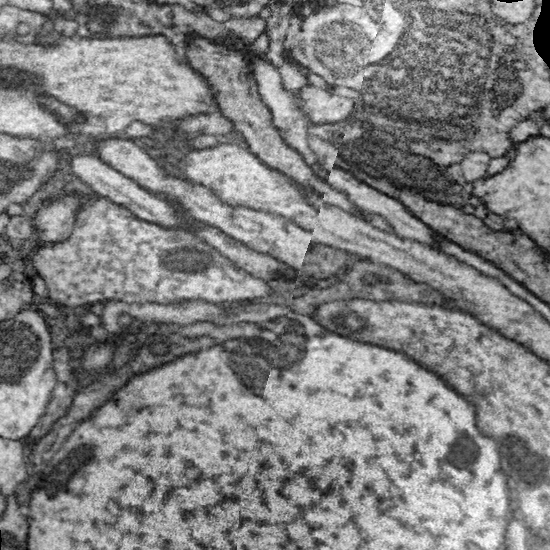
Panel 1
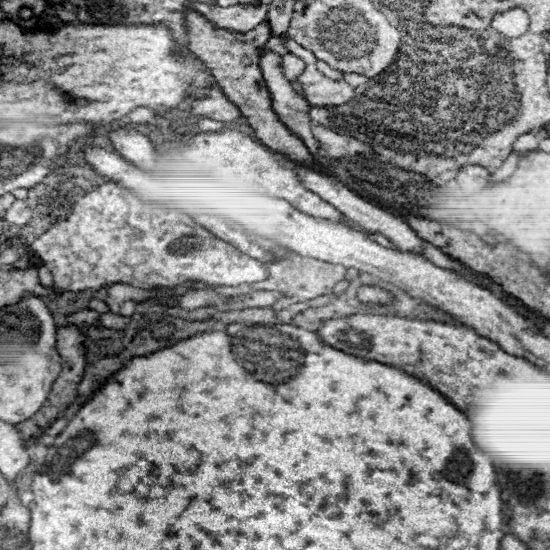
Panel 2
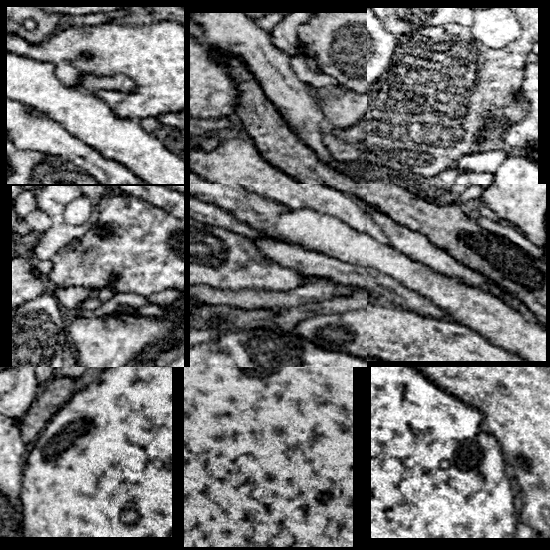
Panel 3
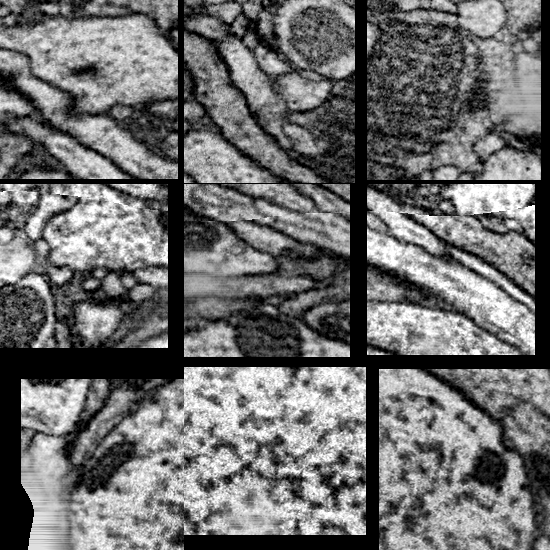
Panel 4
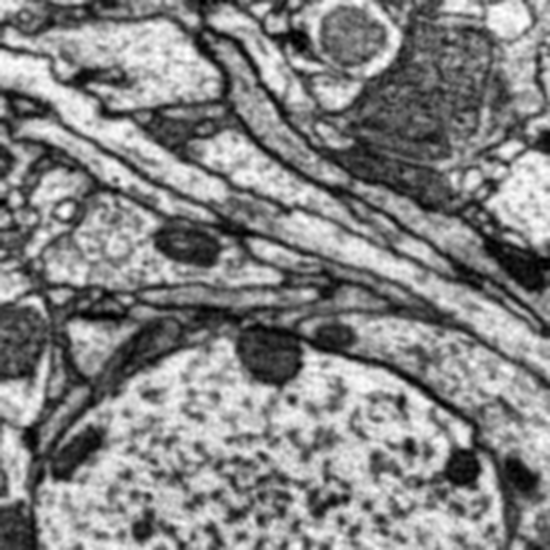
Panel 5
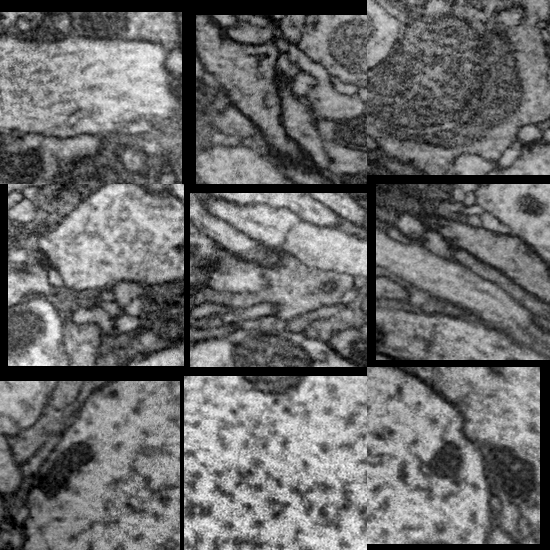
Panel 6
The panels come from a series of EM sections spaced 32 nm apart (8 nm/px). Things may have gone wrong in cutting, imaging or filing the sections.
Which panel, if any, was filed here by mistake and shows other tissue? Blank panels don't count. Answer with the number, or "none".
none

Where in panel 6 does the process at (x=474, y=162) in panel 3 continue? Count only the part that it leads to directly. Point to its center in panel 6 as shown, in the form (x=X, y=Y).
(x=531, y=133)

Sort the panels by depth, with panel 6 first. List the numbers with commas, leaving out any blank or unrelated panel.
6, 2, 1, 4, 5, 3

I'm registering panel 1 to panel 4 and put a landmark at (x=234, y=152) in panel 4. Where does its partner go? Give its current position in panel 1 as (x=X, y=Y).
(x=260, y=166)

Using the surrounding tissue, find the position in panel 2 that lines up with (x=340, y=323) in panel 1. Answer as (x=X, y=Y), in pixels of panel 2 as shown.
(x=337, y=338)

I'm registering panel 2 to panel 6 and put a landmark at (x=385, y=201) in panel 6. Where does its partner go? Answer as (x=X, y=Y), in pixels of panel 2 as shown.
(x=377, y=208)

